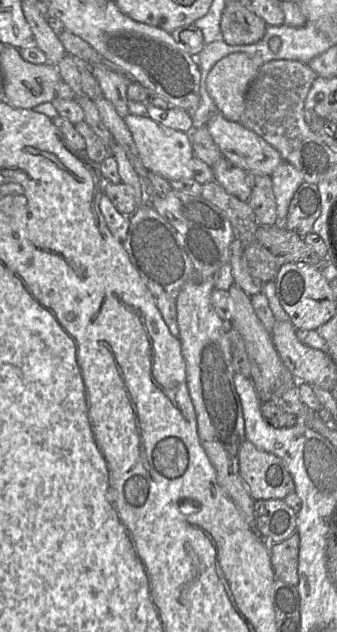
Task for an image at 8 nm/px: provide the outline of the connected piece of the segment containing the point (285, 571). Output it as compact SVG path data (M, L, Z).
M293 533L287 539L269 544L271 564L277 579L297 586L299 535Z

